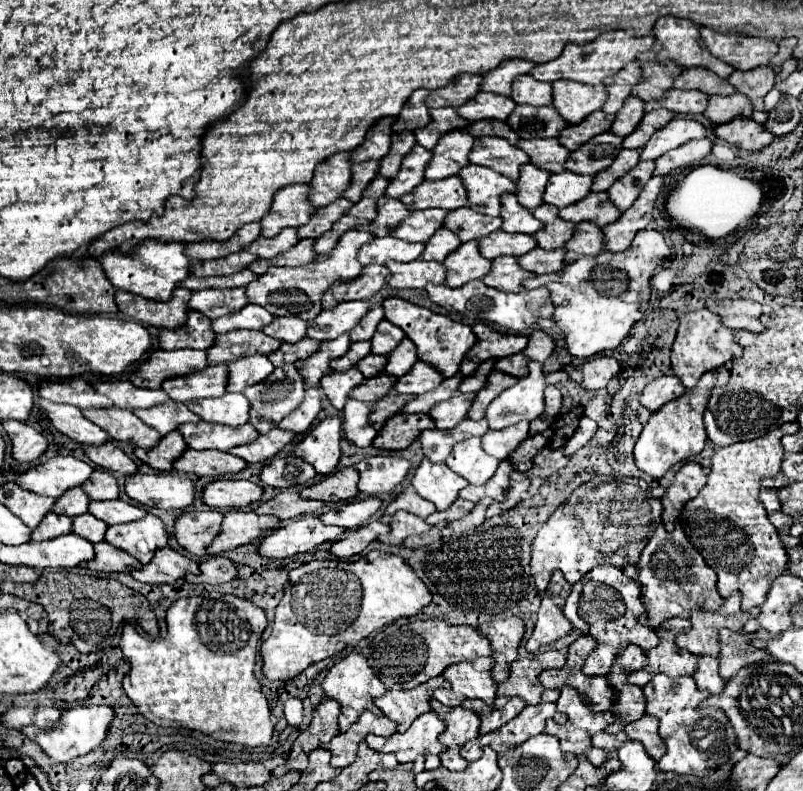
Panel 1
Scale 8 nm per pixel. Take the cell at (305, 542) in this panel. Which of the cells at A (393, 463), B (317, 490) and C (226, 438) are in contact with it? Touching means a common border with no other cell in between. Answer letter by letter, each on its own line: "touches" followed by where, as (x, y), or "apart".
A: apart
B: apart
C: apart

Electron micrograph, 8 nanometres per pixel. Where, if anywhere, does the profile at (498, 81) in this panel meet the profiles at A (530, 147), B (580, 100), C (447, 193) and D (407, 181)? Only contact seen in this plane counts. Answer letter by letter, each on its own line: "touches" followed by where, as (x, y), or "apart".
A: apart
B: apart
C: apart
D: apart

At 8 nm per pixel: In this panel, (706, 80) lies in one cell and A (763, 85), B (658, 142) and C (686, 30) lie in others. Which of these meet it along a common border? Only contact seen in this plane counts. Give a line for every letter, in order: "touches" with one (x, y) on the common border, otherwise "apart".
A: touches (731, 84)
B: apart
C: touches (707, 70)

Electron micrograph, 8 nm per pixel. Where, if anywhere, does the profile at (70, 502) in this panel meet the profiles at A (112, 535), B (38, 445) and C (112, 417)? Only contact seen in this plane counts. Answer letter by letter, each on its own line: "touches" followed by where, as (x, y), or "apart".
A: apart
B: apart
C: apart

